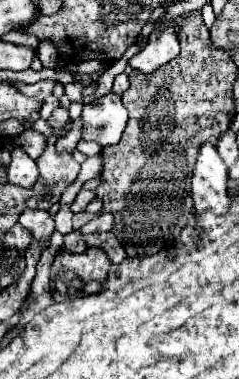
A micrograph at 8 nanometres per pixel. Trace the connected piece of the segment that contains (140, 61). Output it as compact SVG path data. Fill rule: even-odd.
M168 26L164 30L154 30L148 38L146 48L142 48L136 56L132 56L128 60L128 66L132 66L134 70L140 70L144 74L150 74L150 72L158 70L162 64L176 58L178 52L180 52L180 46L178 46L178 38L174 34L174 26Z

